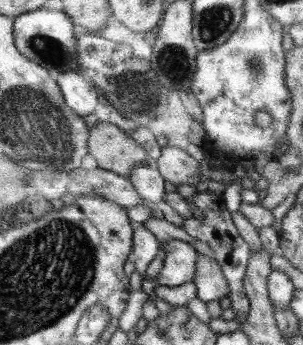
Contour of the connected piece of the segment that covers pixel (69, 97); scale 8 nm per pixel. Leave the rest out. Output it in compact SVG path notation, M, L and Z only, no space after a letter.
M79 72L57 74L64 100L79 116L90 116L98 106L99 90Z

